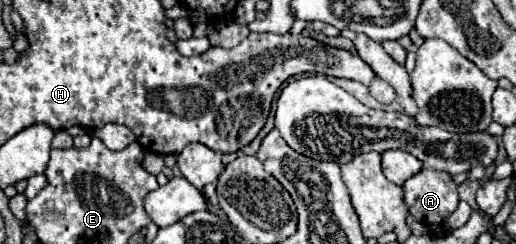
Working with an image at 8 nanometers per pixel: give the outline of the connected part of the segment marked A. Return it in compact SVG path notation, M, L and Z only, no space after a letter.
M421 169L403 185L403 203L423 225L441 225L459 205L459 193L453 177L445 171Z

